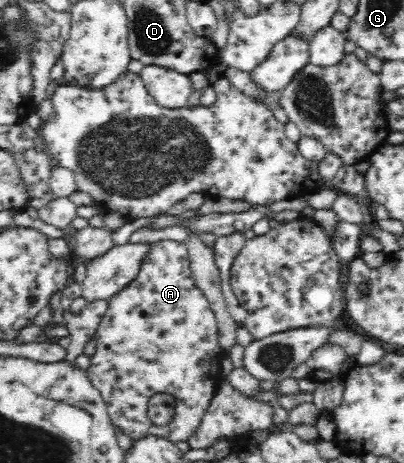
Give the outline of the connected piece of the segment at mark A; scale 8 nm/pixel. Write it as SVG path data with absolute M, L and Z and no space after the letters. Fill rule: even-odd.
M157 241L149 244L136 278L108 299L107 309L101 318L94 341L95 349L90 351L91 366L86 372L107 404L109 419L112 419L113 425L133 440L154 435L174 444L177 441L187 441L201 423L202 412L209 407L214 389L222 379L220 359L224 353L218 345L215 314L204 291L197 287L196 280L193 279L185 243ZM153 393L170 393L176 397L175 415L167 425L153 425L147 417L147 401Z

